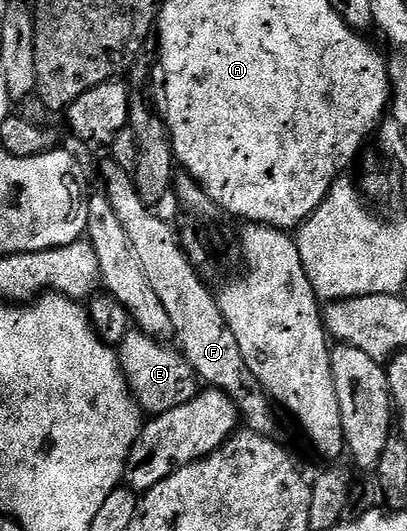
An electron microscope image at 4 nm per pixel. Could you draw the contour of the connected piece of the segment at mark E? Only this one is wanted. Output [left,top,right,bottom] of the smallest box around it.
[118,327,198,415]

